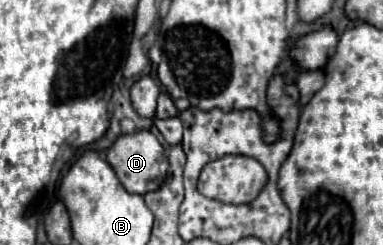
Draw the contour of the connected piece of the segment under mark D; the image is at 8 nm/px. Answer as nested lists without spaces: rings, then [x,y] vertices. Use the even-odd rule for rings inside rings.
[[[137,131],[133,135],[121,135],[111,149],[107,151],[107,163],[113,167],[117,179],[121,181],[121,185],[129,191],[129,193],[137,193],[137,195],[145,195],[149,191],[155,191],[163,185],[165,175],[167,175],[167,155],[163,145],[157,141],[157,137],[151,131]]]

